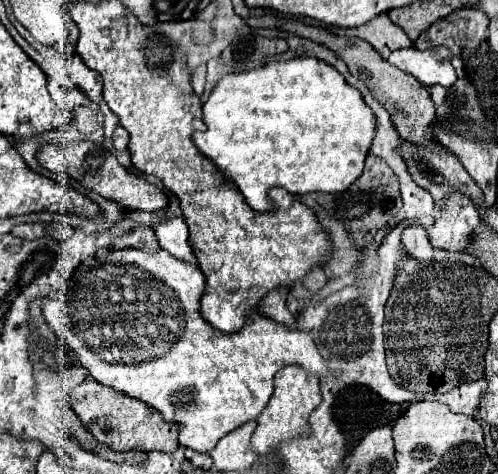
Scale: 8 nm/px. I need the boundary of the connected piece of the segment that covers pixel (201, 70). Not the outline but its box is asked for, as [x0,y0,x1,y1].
[193,64,205,96]

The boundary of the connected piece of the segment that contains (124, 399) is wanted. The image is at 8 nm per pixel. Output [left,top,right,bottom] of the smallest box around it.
[69,378,179,452]

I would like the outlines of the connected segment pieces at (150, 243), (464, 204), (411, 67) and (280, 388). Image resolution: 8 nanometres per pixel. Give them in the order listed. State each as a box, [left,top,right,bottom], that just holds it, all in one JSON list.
[[113,226,159,252],[427,192,479,252],[389,46,457,88],[251,366,321,454]]

